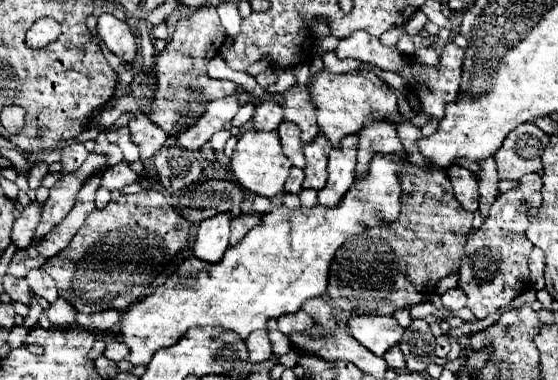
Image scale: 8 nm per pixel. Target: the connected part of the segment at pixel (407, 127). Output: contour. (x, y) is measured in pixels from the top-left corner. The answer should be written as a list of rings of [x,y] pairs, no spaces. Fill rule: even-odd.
[[[401,120],[399,126],[397,126],[397,134],[399,134],[405,150],[411,154],[411,160],[413,160],[417,166],[425,166],[427,162],[423,162],[423,158],[419,158],[419,152],[415,150],[415,142],[423,136],[423,134],[421,134],[421,128],[417,128],[411,120]]]

